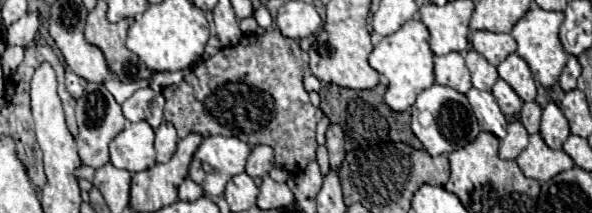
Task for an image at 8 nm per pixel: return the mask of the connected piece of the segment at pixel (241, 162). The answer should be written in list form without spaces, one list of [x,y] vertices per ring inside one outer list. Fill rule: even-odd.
[[[209,136],[193,156],[189,178],[197,182],[205,194],[221,196],[225,184],[245,170],[251,146],[235,136]]]

